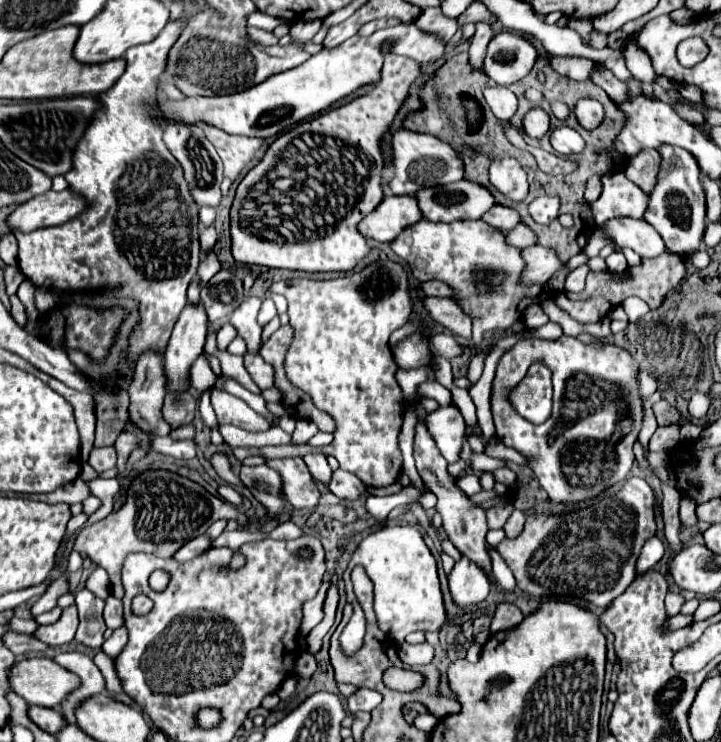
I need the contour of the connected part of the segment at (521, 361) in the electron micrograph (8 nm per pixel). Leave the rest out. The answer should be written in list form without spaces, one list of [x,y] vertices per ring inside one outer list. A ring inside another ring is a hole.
[[[566,334],[558,340],[520,340],[502,354],[492,382],[490,400],[496,438],[528,460],[528,466],[538,480],[542,480],[552,502],[584,502],[596,498],[600,492],[628,476],[634,464],[632,446],[642,422],[636,368],[636,360],[622,348],[606,342],[602,348],[592,348]],[[534,360],[544,362],[554,374],[552,416],[538,426],[518,416],[508,400],[510,390],[520,384],[526,376],[526,368]],[[620,418],[622,430],[614,430]]]

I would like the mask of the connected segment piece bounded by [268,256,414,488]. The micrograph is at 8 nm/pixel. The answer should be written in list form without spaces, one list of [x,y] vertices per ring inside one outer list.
[[[384,256],[382,262],[372,262],[350,276],[334,280],[282,280],[274,282],[268,292],[284,294],[288,300],[290,326],[294,328],[294,342],[286,354],[286,374],[290,382],[310,394],[314,404],[328,412],[338,424],[332,444],[312,450],[334,456],[340,462],[340,468],[356,474],[366,486],[376,488],[396,482],[402,470],[402,456],[398,448],[398,432],[402,426],[402,390],[394,380],[396,364],[392,360],[388,338],[410,320],[414,310],[414,296],[410,292],[406,268]]]

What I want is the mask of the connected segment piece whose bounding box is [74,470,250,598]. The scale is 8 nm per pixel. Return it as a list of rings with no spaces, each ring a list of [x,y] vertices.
[[[148,470],[132,480],[126,504],[120,510],[106,516],[102,522],[84,528],[78,534],[74,548],[80,554],[92,558],[100,568],[108,572],[112,596],[122,598],[124,588],[120,576],[122,576],[122,564],[128,554],[152,552],[152,554],[160,554],[160,558],[172,558],[174,552],[178,552],[178,548],[186,544],[186,540],[204,534],[208,526],[220,518],[226,520],[232,518],[238,522],[240,528],[250,526],[250,520],[236,506],[208,494],[200,484],[182,478],[174,472]]]

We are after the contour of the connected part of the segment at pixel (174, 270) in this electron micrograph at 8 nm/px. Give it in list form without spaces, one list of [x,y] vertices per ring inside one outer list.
[[[186,18],[168,22],[156,40],[132,46],[126,52],[128,68],[124,76],[98,98],[104,108],[94,116],[84,138],[74,150],[74,168],[64,176],[68,188],[86,200],[86,210],[62,226],[42,228],[30,234],[14,234],[18,240],[18,266],[22,274],[36,286],[48,290],[90,290],[106,288],[114,296],[132,298],[140,304],[140,322],[128,338],[126,360],[134,362],[142,352],[164,354],[174,320],[186,306],[186,288],[200,264],[198,244],[198,206],[192,200],[178,160],[162,142],[160,112],[154,108],[156,82],[166,68],[168,50],[178,40]]]

